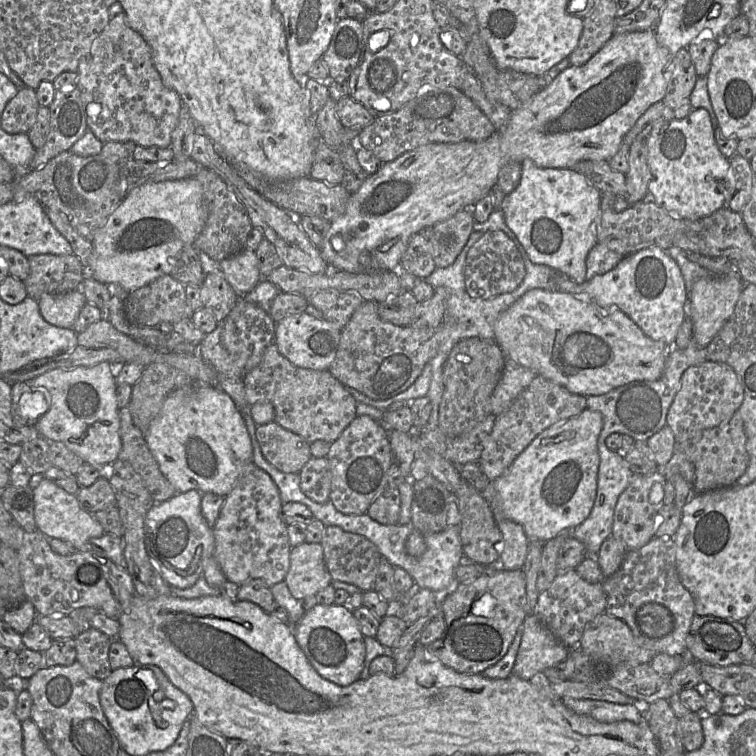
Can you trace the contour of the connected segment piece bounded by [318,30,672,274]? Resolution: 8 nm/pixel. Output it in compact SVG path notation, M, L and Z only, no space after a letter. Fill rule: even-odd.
M655 30L641 32L631 32L624 34L614 34L612 38L584 65L568 66L561 71L543 90L535 94L519 108L513 110L505 127L496 130L491 136L483 141L464 140L458 143L430 143L422 145L414 150L407 151L397 157L395 160L383 163L382 167L374 174L369 175L360 188L351 193L345 212L331 220L330 229L327 232L320 248L321 256L333 270L341 270L349 273L372 273L372 271L390 271L398 270L401 258L407 249L411 237L419 233L423 228L434 226L436 223L446 220L463 209L468 209L488 195L492 187L498 181L500 169L511 162L519 162L525 158L531 159L541 168L570 168L579 161L591 160L609 161L618 151L620 145L624 142L624 136L634 126L638 118L654 103L662 101L667 88L666 67L672 59L669 50L660 45L655 36ZM336 238L341 239L343 248L336 250L334 243L340 245Z

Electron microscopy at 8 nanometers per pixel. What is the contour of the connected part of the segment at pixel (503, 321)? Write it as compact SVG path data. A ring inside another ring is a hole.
M541 288L527 291L503 311L494 324L494 333L495 341L505 357L572 393L586 397L602 395L634 381L659 379L673 347L647 337L624 312L617 308L602 307L587 294Z

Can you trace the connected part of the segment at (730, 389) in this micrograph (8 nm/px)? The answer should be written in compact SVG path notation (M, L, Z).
M705 361L688 368L681 379L680 388L668 410L667 426L672 430L676 442L686 442L704 430L718 427L741 407L745 394L735 371L719 362Z

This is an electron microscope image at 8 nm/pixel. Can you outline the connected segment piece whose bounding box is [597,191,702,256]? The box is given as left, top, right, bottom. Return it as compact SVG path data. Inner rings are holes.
M648 191L647 197L643 201L630 205L621 212L613 209L601 209L598 217L597 242L626 256L650 247L659 247L667 251L673 246L677 234L700 233L701 230L702 221L672 217L665 209L651 200Z

